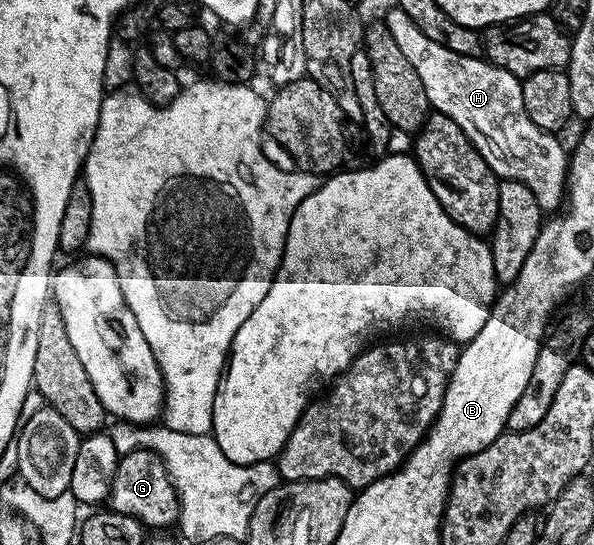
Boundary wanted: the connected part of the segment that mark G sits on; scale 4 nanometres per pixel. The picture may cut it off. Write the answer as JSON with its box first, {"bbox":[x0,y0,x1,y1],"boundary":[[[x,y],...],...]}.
{"bbox":[107,450,179,528],"boundary":[[[136,450],[120,455],[107,502],[118,514],[138,518],[149,528],[165,528],[161,526],[169,526],[172,522],[174,525],[179,518],[177,489],[173,487],[165,461],[152,450]]]}

